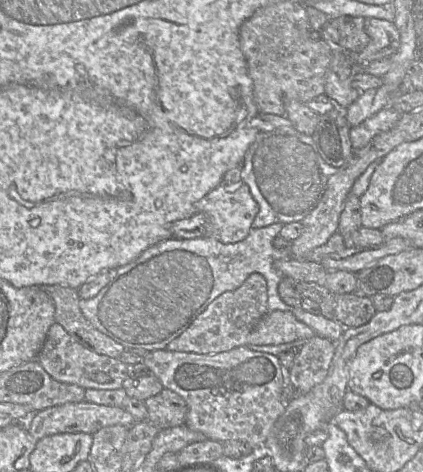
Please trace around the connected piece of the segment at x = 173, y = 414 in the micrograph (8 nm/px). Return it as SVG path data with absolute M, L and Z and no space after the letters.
M164 388L159 394L144 402L148 410L147 421L159 429L185 424L188 407L185 400L176 392Z

